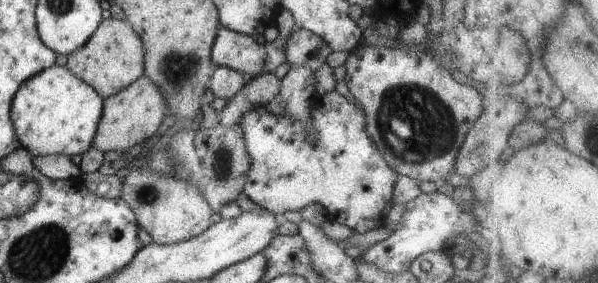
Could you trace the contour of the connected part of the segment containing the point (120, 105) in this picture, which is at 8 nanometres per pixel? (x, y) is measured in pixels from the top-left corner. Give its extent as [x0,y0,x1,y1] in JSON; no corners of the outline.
[91,75,168,153]

